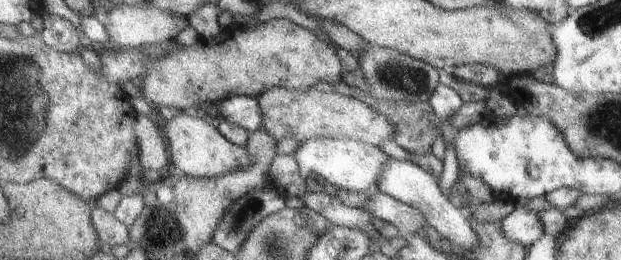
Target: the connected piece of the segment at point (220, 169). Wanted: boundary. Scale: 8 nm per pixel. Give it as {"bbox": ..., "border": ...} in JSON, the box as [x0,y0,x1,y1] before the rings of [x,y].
{"bbox":[165,111,251,179],"border":[[[179,111],[171,119],[167,119],[165,135],[169,139],[173,169],[179,171],[181,175],[187,175],[187,177],[209,179],[209,177],[217,177],[217,175],[227,175],[229,171],[235,171],[239,167],[247,167],[251,163],[251,157],[245,147],[231,143],[219,131],[219,127],[213,127],[209,121],[205,121],[201,117],[187,115],[185,111]]]}

